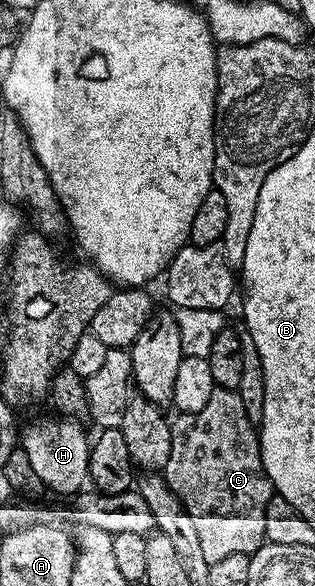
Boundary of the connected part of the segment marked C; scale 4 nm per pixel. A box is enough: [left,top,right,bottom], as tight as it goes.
[162,387,274,565]

